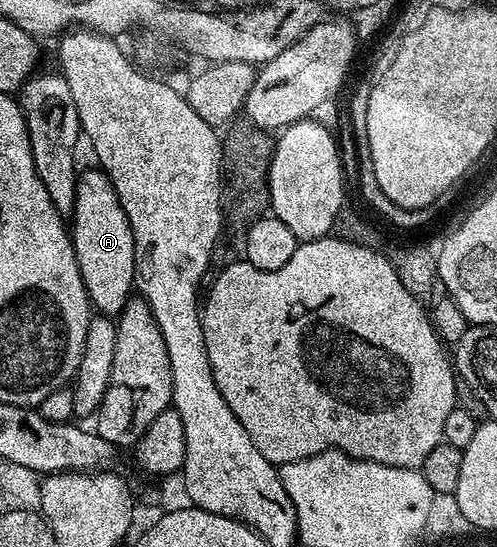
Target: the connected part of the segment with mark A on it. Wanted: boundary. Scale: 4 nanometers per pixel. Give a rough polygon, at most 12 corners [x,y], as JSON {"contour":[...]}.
{"contour":[[101,167],[78,177],[72,239],[99,313],[136,288],[128,214]]}

